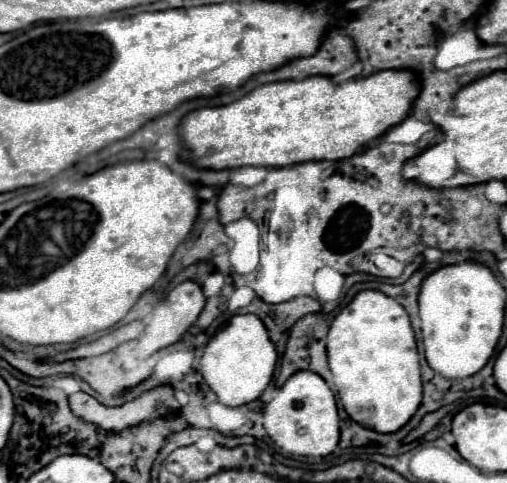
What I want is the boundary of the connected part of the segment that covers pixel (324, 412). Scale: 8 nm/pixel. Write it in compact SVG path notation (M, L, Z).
M310 370L292 374L280 388L278 396L264 408L264 428L272 440L288 454L300 456L328 456L340 440L340 418L336 398L324 378Z

